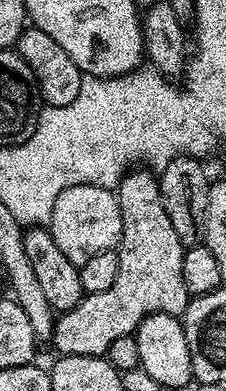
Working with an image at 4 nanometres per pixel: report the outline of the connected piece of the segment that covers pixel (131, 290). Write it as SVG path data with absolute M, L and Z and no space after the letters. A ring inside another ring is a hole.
M145 168L130 169L129 173L116 186L115 193L119 200L119 212L123 216L121 244L116 249L119 256L119 273L115 276L115 284L111 284L111 288L107 288L107 292L85 294L80 304L64 311L54 321L51 346L57 349L58 355L108 355L111 340L119 340L119 336L128 334L136 335L138 324L147 316L152 314L181 316L189 306L191 295L183 284L183 256L187 247L179 240L175 227L171 225L171 219L167 217L167 208L163 208L158 175Z

